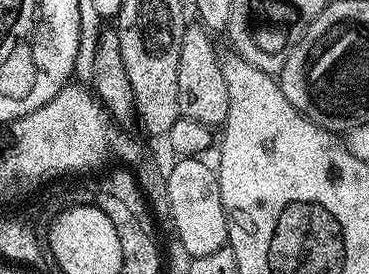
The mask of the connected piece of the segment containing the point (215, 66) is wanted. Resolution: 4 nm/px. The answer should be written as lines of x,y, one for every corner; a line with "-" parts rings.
198,23
184,28
181,59
177,59
177,99
182,116
197,119
202,125
219,127
229,115
229,87
225,87
221,56
211,40
212,34

